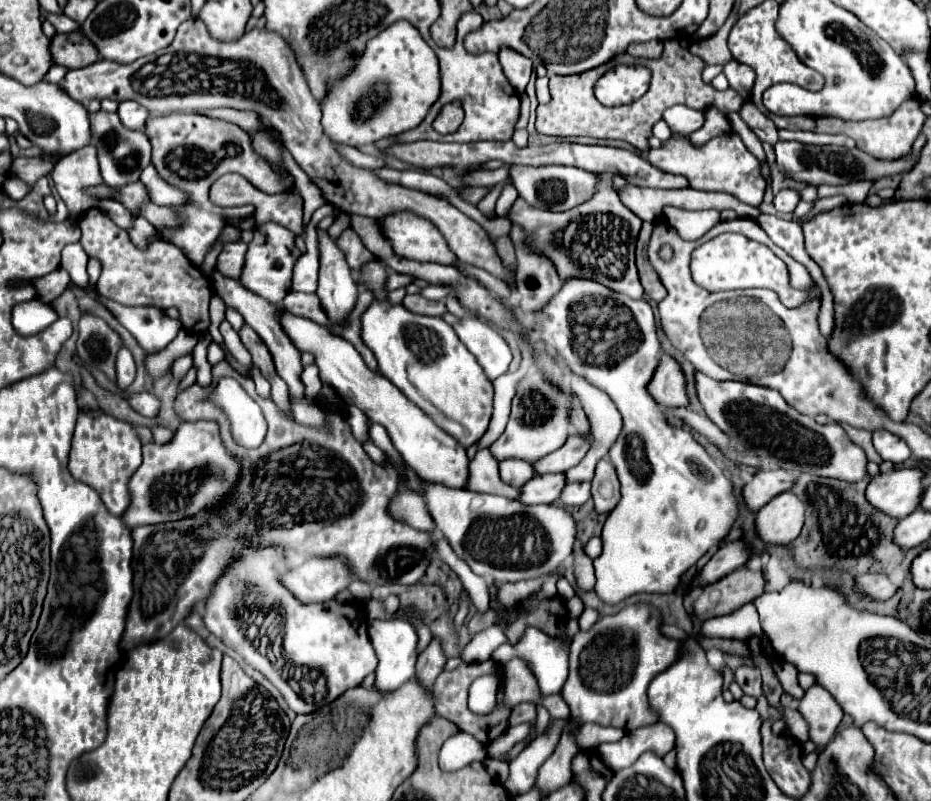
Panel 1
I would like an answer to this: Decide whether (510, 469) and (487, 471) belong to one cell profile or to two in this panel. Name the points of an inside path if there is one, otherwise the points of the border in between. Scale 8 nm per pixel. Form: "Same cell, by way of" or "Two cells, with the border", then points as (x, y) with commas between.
Two cells, with the border (498, 461), (498, 469), (500, 472), (501, 480), (505, 484), (508, 484), (509, 486), (514, 486), (520, 489)

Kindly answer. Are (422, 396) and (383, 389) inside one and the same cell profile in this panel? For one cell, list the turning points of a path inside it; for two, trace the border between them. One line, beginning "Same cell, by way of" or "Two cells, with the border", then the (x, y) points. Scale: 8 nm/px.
Two cells, with the border (378, 371), (391, 384), (402, 390), (402, 393), (421, 408), (439, 428), (442, 428), (453, 438), (456, 438), (459, 444), (466, 449)

